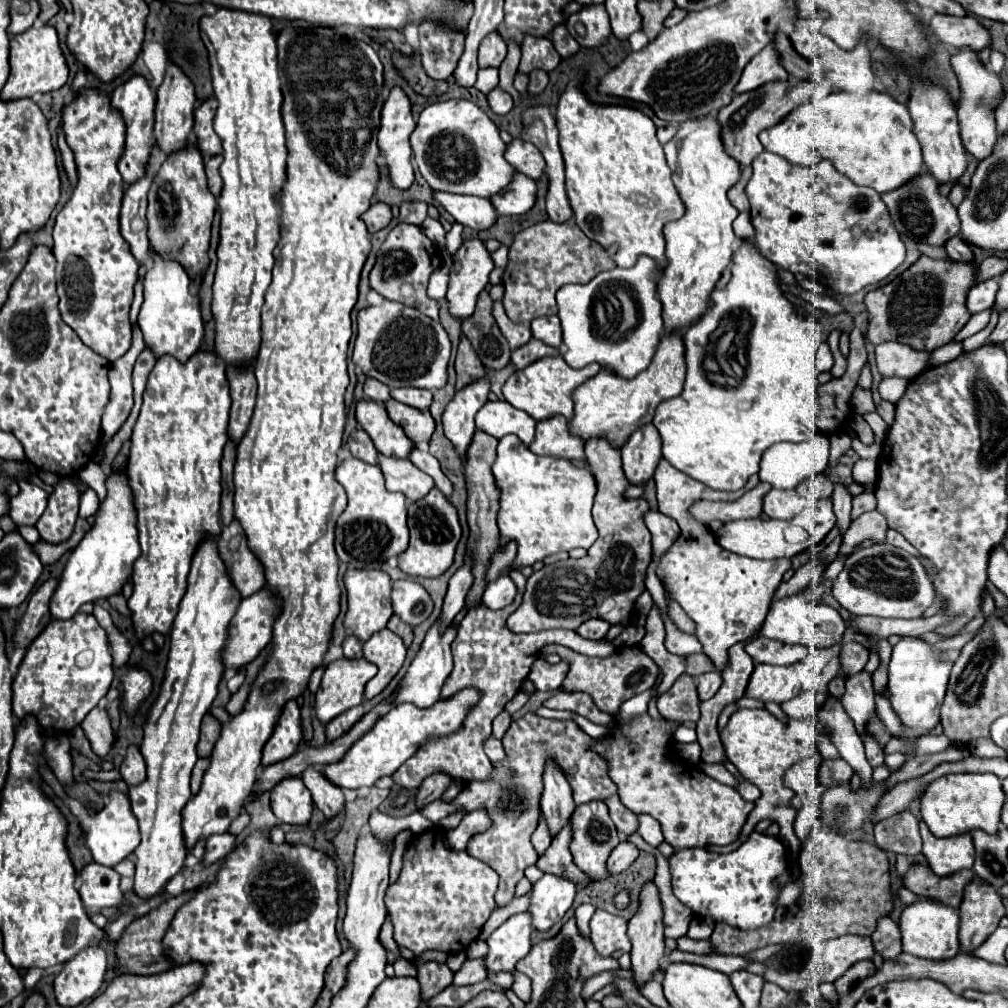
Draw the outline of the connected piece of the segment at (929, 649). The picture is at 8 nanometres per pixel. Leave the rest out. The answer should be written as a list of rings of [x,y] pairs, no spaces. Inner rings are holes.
[[[902,636],[892,650],[892,660],[888,668],[890,704],[894,712],[900,716],[900,720],[910,728],[910,732],[902,734],[902,738],[918,738],[940,722],[940,706],[946,694],[950,670],[954,666],[954,662],[942,660],[942,656],[942,650],[914,636]]]

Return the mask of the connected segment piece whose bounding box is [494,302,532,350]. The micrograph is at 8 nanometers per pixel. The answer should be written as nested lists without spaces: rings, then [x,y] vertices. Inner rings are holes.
[[[494,302],[494,318],[496,318],[496,322],[498,322],[498,326],[512,350],[518,350],[532,338],[530,324],[514,324],[512,320],[508,320],[502,302]]]

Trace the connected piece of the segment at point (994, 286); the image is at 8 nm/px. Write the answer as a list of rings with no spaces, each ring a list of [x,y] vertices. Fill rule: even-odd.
[[[990,278],[990,280],[984,280],[984,282],[976,282],[972,286],[972,290],[968,292],[968,310],[970,314],[976,314],[980,310],[986,310],[986,308],[992,308],[994,302],[996,302],[996,290],[998,290],[998,280],[996,278]]]

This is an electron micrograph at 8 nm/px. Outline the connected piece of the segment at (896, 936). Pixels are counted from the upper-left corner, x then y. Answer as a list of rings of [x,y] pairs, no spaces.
[[[890,916],[880,918],[878,928],[876,928],[876,932],[872,934],[872,942],[874,942],[876,952],[878,952],[882,958],[886,958],[886,960],[898,958],[898,956],[902,954],[900,930],[898,930],[898,924],[892,922]]]

